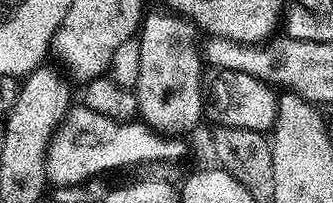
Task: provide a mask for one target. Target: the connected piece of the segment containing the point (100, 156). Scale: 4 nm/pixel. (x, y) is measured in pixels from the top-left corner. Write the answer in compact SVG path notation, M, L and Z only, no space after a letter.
M72 108L71 112L55 130L51 146L47 149L47 176L59 185L79 187L91 178L98 178L106 169L123 169L126 165L151 165L154 161L175 161L187 153L186 140L175 135L164 135L139 119L114 121L92 109Z

